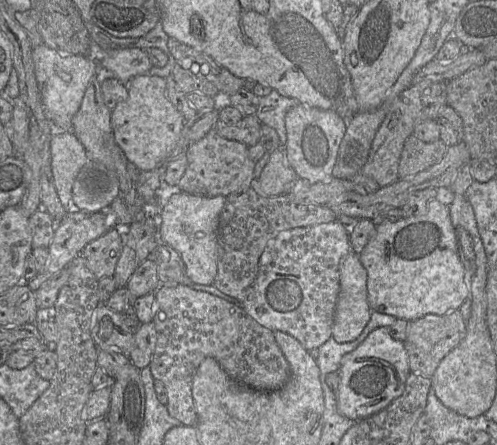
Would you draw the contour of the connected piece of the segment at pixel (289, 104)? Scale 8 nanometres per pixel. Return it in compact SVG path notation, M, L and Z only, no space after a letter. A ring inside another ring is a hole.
M275 89L268 96L259 97L259 100L260 104L255 115L262 124L274 128L279 136L280 145L286 146L285 117L287 112L300 102L294 98L281 95Z

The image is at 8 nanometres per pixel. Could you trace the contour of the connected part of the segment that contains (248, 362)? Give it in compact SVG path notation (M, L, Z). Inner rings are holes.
M160 284L154 294L156 311L152 322L157 332L157 343L149 368L154 379L163 382L167 390L168 413L182 425L195 427L197 423L192 381L199 365L207 357L214 358L233 380L255 390L277 390L289 380L290 366L275 340L274 332L258 323L241 306L182 284Z

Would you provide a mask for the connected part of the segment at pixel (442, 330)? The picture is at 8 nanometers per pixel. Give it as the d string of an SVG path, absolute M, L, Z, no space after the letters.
M459 309L445 315L427 314L409 322L404 345L411 372L432 377L440 362L464 339L466 325L467 323Z

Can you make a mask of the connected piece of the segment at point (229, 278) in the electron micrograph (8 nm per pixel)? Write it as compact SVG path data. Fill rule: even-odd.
M252 187L229 195L219 217L218 270L212 285L222 293L243 302L257 277L260 258L269 241L285 230L336 220L337 215L330 207L300 203L288 195L264 197Z

